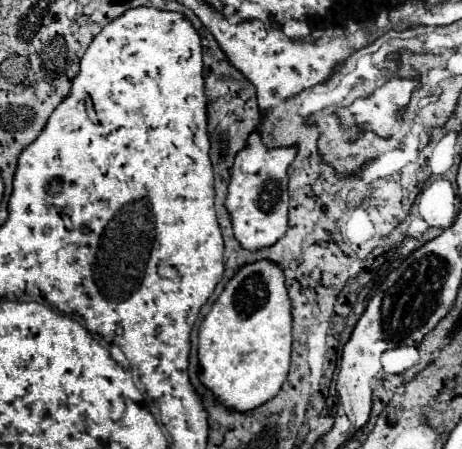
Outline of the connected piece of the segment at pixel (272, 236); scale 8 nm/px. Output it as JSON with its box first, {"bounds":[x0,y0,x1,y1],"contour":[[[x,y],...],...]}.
{"bounds":[226,131,298,249],"contour":[[[252,131],[246,147],[236,155],[226,195],[234,235],[244,249],[260,249],[276,243],[288,227],[288,167],[298,147],[266,147],[262,133]]]}

